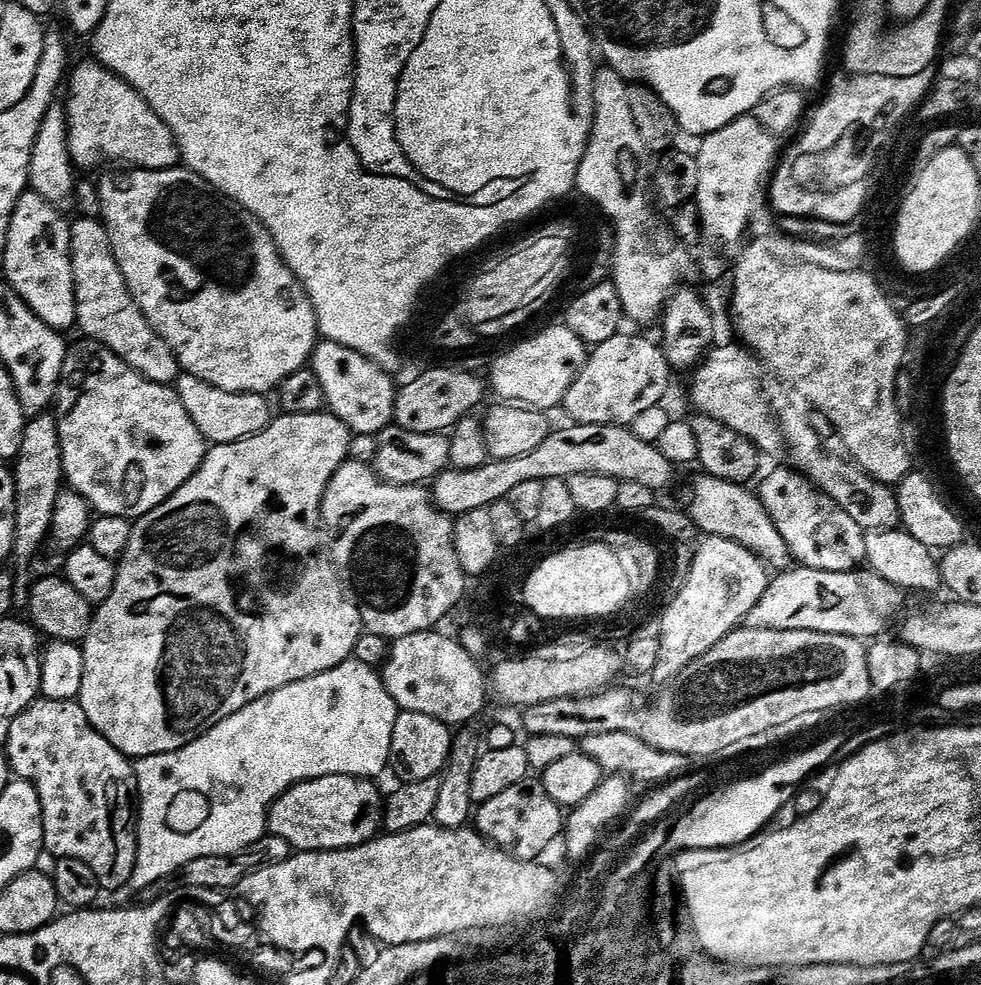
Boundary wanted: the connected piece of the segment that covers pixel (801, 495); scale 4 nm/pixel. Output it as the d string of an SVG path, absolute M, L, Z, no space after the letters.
M792 466L776 468L758 487L760 505L778 526L778 534L792 551L797 565L814 570L850 571L865 563L866 530L830 499L801 471Z

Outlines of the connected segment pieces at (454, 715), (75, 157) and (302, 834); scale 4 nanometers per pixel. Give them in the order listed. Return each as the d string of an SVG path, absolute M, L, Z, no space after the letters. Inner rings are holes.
M429 630L403 636L391 641L386 652L386 659L382 665L382 681L390 698L396 703L400 712L413 712L426 714L435 720L441 720L449 726L466 726L470 720L484 708L484 703L489 702L490 692L486 687L486 672L479 668L477 657L471 656L460 645L459 639L443 636L440 630Z
M99 62L92 64L80 64L71 69L66 80L66 92L68 88L68 104L66 111L68 114L68 149L72 155L73 165L77 169L96 168L103 160L121 160L121 165L135 166L138 168L149 168L155 172L161 172L163 168L174 168L181 163L180 147L176 145L174 134L158 114L130 86L117 72L110 68L105 68Z
M327 776L326 778L316 778L314 780L304 780L301 784L294 784L288 792L283 792L272 804L272 809L268 811L268 832L276 835L278 839L285 840L296 852L345 852L347 848L358 848L363 844L369 844L371 840L377 839L381 835L384 822L385 801L380 800L380 792L375 788L373 781L368 778L357 778L354 776Z

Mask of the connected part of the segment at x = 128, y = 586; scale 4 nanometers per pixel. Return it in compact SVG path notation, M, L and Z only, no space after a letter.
M327 410L293 416L277 415L257 436L229 444L211 445L200 469L166 503L158 505L150 510L150 514L140 517L132 524L130 542L118 561L114 590L110 598L106 598L95 609L92 622L88 625L88 634L82 641L84 673L82 690L78 697L80 709L92 723L92 729L99 736L108 739L123 756L147 758L181 752L186 746L201 740L210 730L214 730L214 726L218 726L235 712L241 712L255 700L299 680L336 668L355 653L356 644L362 635L361 609L355 608L344 597L346 588L337 569L325 557L324 561L322 557L316 556L315 540L316 524L318 528L322 520L320 503L324 501L326 486L341 464L349 459L348 444L353 437L348 427Z

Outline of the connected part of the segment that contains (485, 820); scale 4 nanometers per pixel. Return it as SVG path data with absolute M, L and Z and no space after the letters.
M532 783L510 786L510 790L498 794L498 798L490 798L490 802L479 805L474 812L474 824L476 822L480 835L500 851L508 852L519 860L536 862L556 839L561 839L565 831L566 812L554 802L554 798L550 798L550 794L546 794L543 783Z

